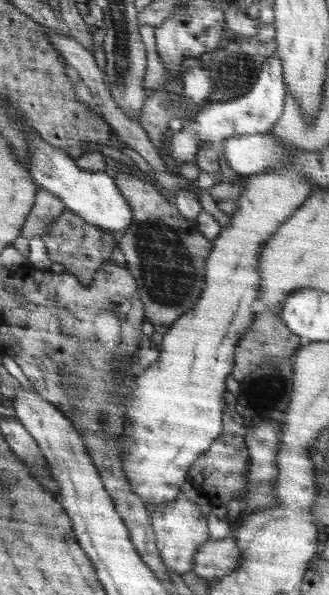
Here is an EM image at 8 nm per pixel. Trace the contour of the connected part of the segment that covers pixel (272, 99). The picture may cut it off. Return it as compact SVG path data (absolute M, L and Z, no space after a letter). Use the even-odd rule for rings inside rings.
M275 51L264 60L257 81L248 93L233 100L210 101L196 114L194 121L189 121L189 124L184 122L183 128L173 133L171 146L164 151L164 158L173 170L179 172L181 163L195 163L197 147L203 143L217 144L231 136L267 133L282 115L287 93L281 59Z

